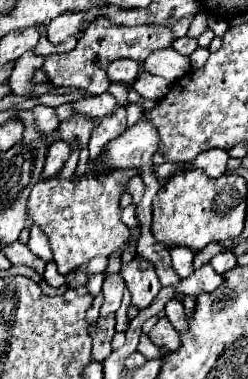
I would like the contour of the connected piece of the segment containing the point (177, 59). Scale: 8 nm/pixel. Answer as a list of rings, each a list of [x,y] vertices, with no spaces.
[[[172,47],[158,49],[156,53],[148,55],[148,59],[144,61],[144,69],[168,81],[178,81],[180,77],[184,77],[184,73],[190,71],[190,59],[186,55],[180,55]]]

